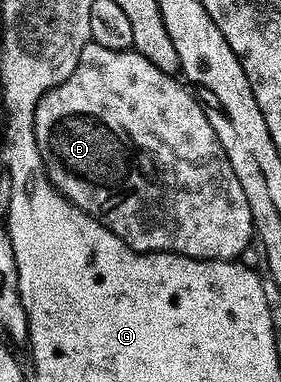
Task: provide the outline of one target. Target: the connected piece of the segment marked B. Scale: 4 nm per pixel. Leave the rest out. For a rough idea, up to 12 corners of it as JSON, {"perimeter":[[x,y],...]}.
{"perimeter":[[91,41],[46,175],[136,253],[238,260],[248,196],[175,75]]}

